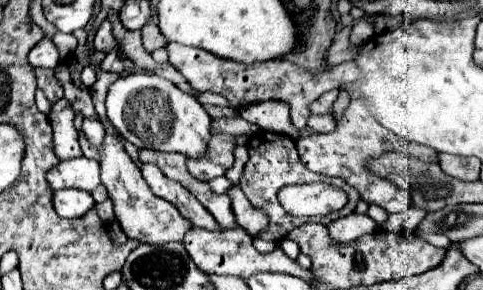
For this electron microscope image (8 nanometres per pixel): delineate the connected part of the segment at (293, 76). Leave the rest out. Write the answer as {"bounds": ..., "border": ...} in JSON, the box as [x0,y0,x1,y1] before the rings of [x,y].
{"bounds":[169,43,361,129],"border":[[[169,43],[169,63],[187,79],[187,83],[197,91],[211,91],[227,97],[235,109],[247,107],[253,103],[279,99],[291,105],[291,121],[299,129],[305,127],[307,117],[311,115],[309,105],[317,101],[325,91],[339,89],[341,85],[355,83],[361,79],[361,69],[355,61],[347,61],[341,65],[335,65],[321,73],[309,73],[307,69],[291,63],[291,61],[269,61],[267,65],[239,65],[235,61],[223,61],[221,57],[209,55],[203,49],[197,47],[185,47],[179,43]]]}

